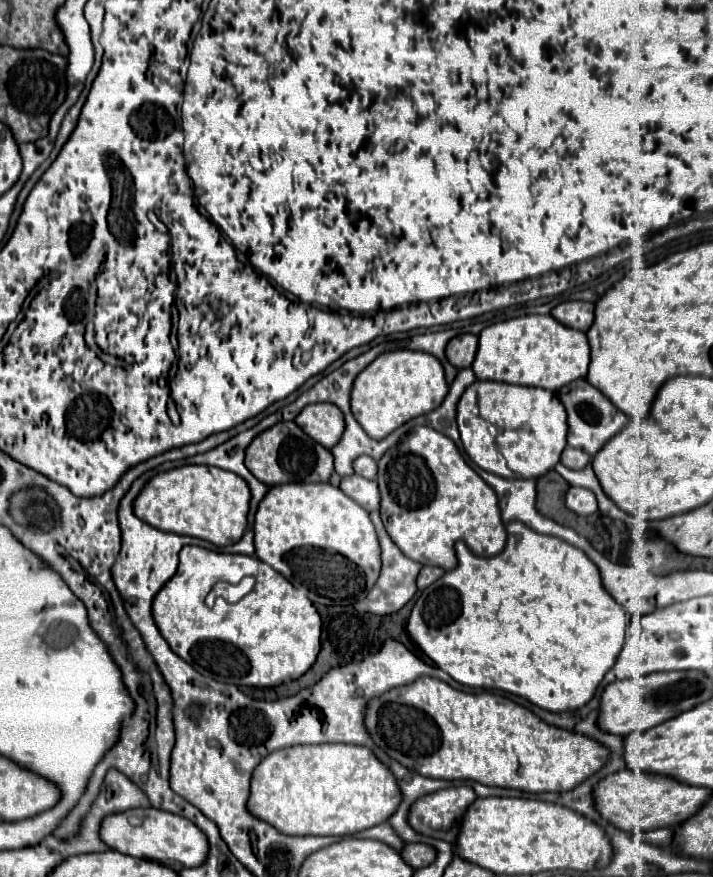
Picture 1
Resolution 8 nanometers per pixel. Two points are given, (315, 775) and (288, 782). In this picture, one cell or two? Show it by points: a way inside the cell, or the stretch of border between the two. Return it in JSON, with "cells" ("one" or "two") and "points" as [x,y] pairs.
{"cells":"one","points":[[301,780]]}

